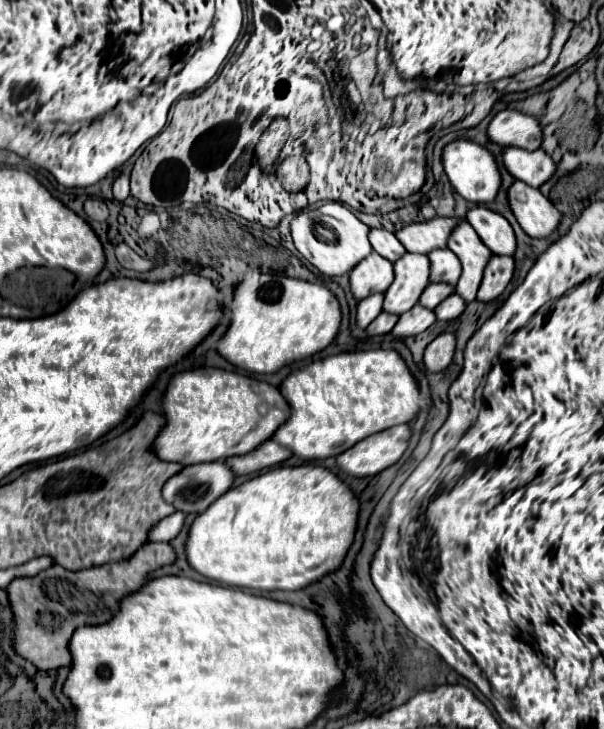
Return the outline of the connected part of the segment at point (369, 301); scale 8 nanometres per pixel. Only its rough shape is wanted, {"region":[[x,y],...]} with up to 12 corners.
{"region":[[383,295],[357,305],[357,323],[365,329],[383,311]]}

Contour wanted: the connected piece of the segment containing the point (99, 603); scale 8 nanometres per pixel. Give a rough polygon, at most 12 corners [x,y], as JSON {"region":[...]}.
{"region":[[169,543],[81,571],[53,565],[7,589],[15,647],[39,669],[71,665],[83,625],[109,623]]}

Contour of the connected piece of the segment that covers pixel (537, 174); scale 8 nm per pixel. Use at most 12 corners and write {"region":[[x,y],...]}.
{"region":[[507,147],[507,171],[541,187],[555,175],[555,161],[543,151]]}

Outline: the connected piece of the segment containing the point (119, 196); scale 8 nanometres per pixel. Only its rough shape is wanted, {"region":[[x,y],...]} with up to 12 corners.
{"region":[[119,175],[113,183],[113,197],[129,197],[129,175]]}

